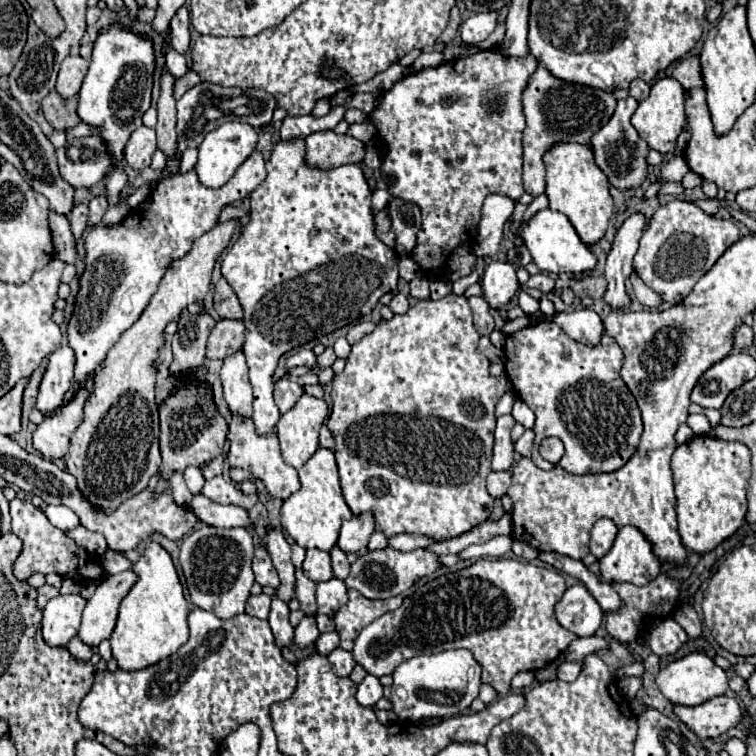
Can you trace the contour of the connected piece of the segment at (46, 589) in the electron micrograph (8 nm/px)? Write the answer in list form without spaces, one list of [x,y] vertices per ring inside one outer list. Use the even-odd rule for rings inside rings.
[[[42,585],[40,589],[38,589],[38,607],[40,609],[44,609],[44,605],[52,599],[52,597],[56,597],[58,595],[58,589],[56,587],[52,587],[52,585]]]

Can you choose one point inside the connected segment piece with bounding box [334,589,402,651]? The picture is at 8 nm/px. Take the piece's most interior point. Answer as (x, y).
(358, 612)

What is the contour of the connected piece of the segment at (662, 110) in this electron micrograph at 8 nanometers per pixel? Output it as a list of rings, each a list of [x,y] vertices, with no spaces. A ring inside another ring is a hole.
[[[662,77],[652,85],[648,99],[640,101],[638,109],[632,115],[632,125],[636,127],[640,137],[646,139],[650,149],[674,155],[676,139],[682,133],[682,127],[686,125],[686,117],[684,117],[684,99],[686,97],[684,95],[686,95],[684,87],[674,77]]]

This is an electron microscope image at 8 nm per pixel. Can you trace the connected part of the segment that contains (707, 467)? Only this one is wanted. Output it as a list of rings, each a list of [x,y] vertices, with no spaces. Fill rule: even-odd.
[[[694,435],[690,441],[676,447],[670,467],[676,487],[676,519],[682,545],[700,555],[708,553],[734,535],[744,523],[750,449],[738,441]]]

